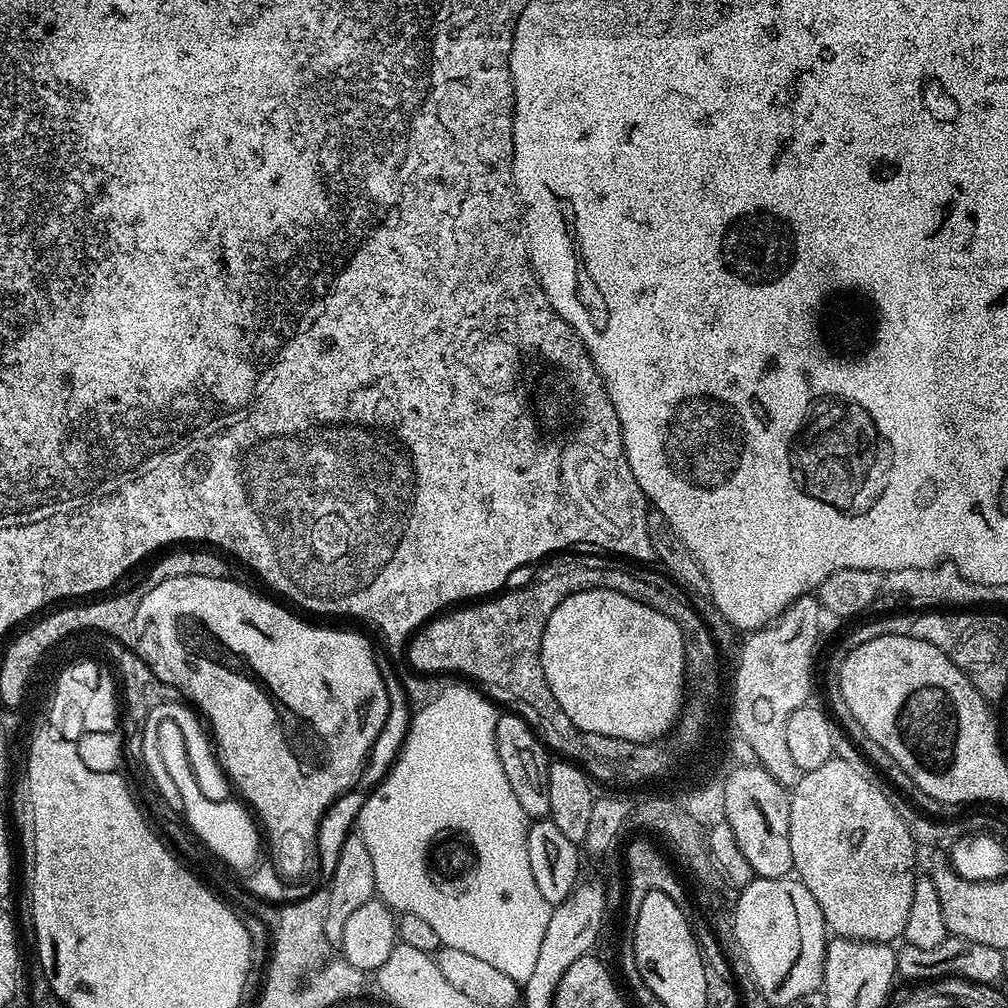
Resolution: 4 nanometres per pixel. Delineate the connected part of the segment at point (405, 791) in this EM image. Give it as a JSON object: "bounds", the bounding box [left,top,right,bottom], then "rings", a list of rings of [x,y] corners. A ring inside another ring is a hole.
{"bounds":[358,682,553,982],"rings":[[[464,682],[456,683],[460,684],[452,684],[449,688],[442,689],[432,701],[429,699],[423,705],[425,708],[421,712],[417,711],[413,715],[408,736],[404,739],[404,748],[397,756],[396,763],[387,776],[373,787],[376,789],[365,798],[360,812],[358,808],[358,831],[370,850],[370,859],[374,862],[374,882],[379,899],[397,913],[420,915],[437,932],[443,947],[463,950],[466,954],[476,952],[478,958],[490,962],[490,966],[502,970],[502,974],[510,974],[512,980],[523,982],[530,978],[534,962],[538,962],[538,949],[542,946],[542,937],[546,935],[546,926],[550,926],[553,905],[548,904],[546,898],[542,898],[542,890],[538,890],[534,883],[534,874],[530,871],[530,854],[526,854],[530,820],[524,815],[522,806],[518,806],[518,798],[514,798],[514,790],[510,790],[510,782],[506,782],[506,770],[502,770],[502,762],[498,762],[494,738],[497,705],[483,691]]]}

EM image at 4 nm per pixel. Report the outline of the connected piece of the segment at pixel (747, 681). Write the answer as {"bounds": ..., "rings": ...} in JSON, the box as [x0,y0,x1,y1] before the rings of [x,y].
{"bounds":[732,595,822,790],"rings":[[[815,595],[799,596],[771,624],[749,631],[748,641],[740,648],[736,681],[732,684],[732,720],[736,723],[735,731],[750,742],[751,749],[757,754],[759,767],[765,768],[786,790],[796,785],[802,775],[800,768],[794,766],[794,758],[786,742],[786,722],[790,719],[790,714],[794,714],[794,710],[809,703],[808,695],[812,692],[812,655],[820,640],[820,614],[822,615],[822,607]]]}

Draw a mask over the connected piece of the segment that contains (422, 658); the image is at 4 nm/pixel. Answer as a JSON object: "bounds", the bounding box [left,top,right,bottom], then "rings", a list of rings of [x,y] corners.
{"bounds":[406,560,716,725],"rings":[[[580,560],[547,564],[543,565],[545,568],[533,584],[524,584],[521,588],[509,587],[483,602],[460,606],[429,620],[406,645],[409,662],[420,672],[457,672],[460,675],[457,677],[477,680],[472,682],[485,684],[480,686],[486,689],[493,701],[501,705],[509,704],[512,707],[509,709],[519,710],[519,716],[526,723],[539,725],[539,715],[529,707],[532,704],[558,704],[558,698],[554,698],[544,677],[540,657],[542,634],[550,614],[554,614],[557,606],[570,594],[591,588],[609,588],[669,616],[684,632],[684,675],[687,683],[696,688],[711,686],[716,672],[707,666],[714,660],[716,644],[712,641],[711,630],[700,621],[691,602],[683,596],[685,593],[681,585],[659,571],[647,576],[644,572],[631,572],[628,568],[595,568]]]}

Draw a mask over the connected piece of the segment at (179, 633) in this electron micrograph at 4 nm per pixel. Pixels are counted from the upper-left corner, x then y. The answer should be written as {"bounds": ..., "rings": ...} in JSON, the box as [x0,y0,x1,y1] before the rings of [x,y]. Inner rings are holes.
{"bounds":[134,576,388,882],"rings":[[[175,576],[166,582],[162,582],[158,586],[154,586],[154,590],[150,590],[142,598],[142,606],[138,606],[136,626],[134,629],[134,651],[141,657],[141,659],[144,660],[146,666],[148,666],[150,670],[152,670],[154,674],[158,676],[158,678],[166,683],[169,683],[170,686],[176,687],[180,692],[181,697],[183,697],[183,699],[187,701],[187,703],[191,705],[191,707],[195,709],[195,711],[199,713],[199,715],[203,717],[203,719],[210,725],[210,736],[214,741],[214,748],[218,753],[220,765],[223,766],[224,772],[229,778],[231,787],[235,789],[235,791],[237,788],[237,790],[245,796],[243,799],[246,801],[247,807],[251,809],[251,811],[254,813],[255,819],[262,825],[262,832],[266,837],[267,847],[268,844],[270,847],[272,847],[272,855],[270,855],[271,862],[276,865],[277,871],[285,881],[300,882],[305,878],[308,878],[308,875],[310,875],[312,872],[312,867],[314,867],[316,864],[316,839],[318,839],[320,836],[320,823],[323,822],[324,815],[326,815],[328,812],[328,807],[330,807],[331,804],[334,803],[335,800],[338,799],[339,796],[342,795],[343,792],[346,791],[347,788],[350,787],[356,779],[358,781],[361,779],[365,763],[368,759],[368,754],[372,750],[372,743],[376,741],[378,734],[382,730],[382,726],[386,722],[386,714],[388,713],[388,695],[386,694],[386,682],[382,682],[382,674],[376,665],[376,652],[374,651],[374,648],[371,648],[371,646],[368,645],[368,640],[366,637],[359,636],[359,634],[356,632],[331,632],[331,630],[328,628],[311,628],[311,626],[308,625],[306,621],[299,620],[299,618],[296,617],[292,612],[287,612],[287,610],[283,608],[283,606],[285,607],[283,603],[280,603],[281,605],[275,604],[274,601],[267,600],[266,597],[259,596],[258,593],[251,592],[250,589],[243,588],[243,586],[240,584],[235,584],[234,581],[235,579],[232,578],[227,580],[219,580],[218,578],[206,578],[205,576]],[[296,808],[316,809],[314,809],[312,812],[312,820],[296,820]]]}

